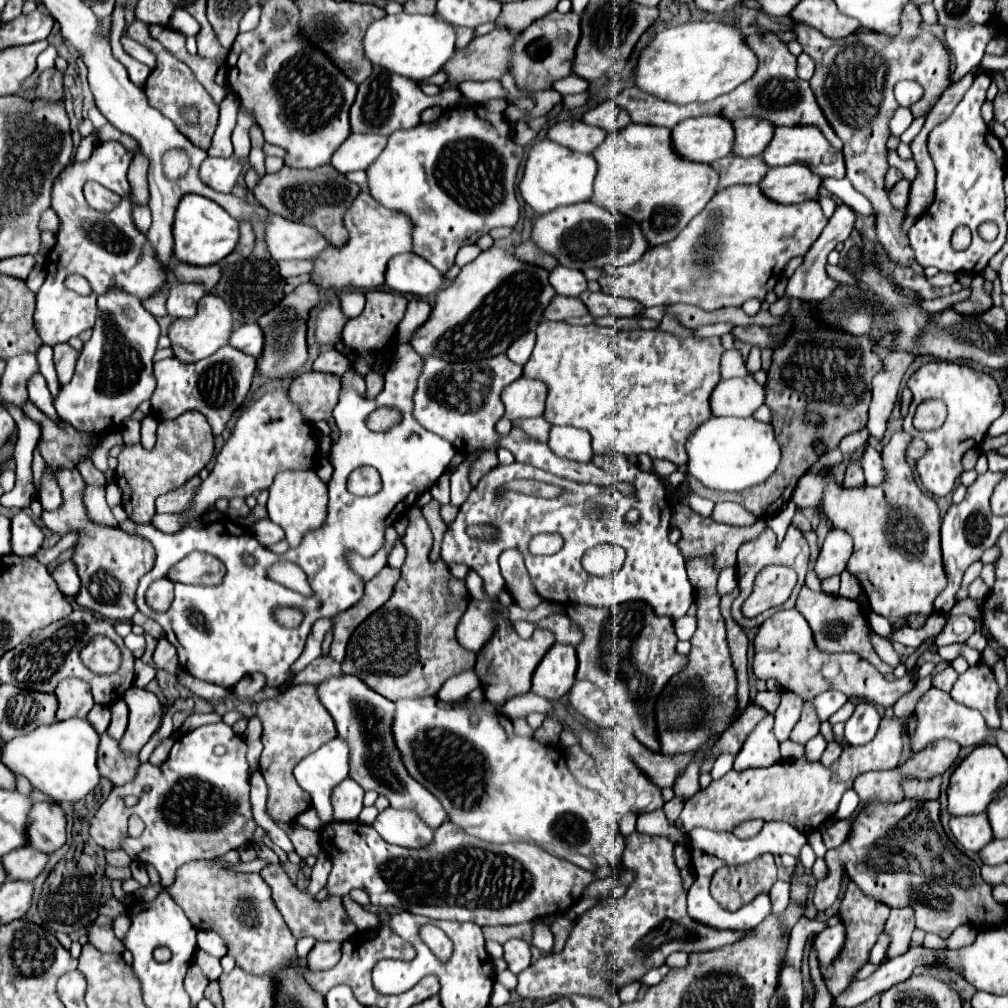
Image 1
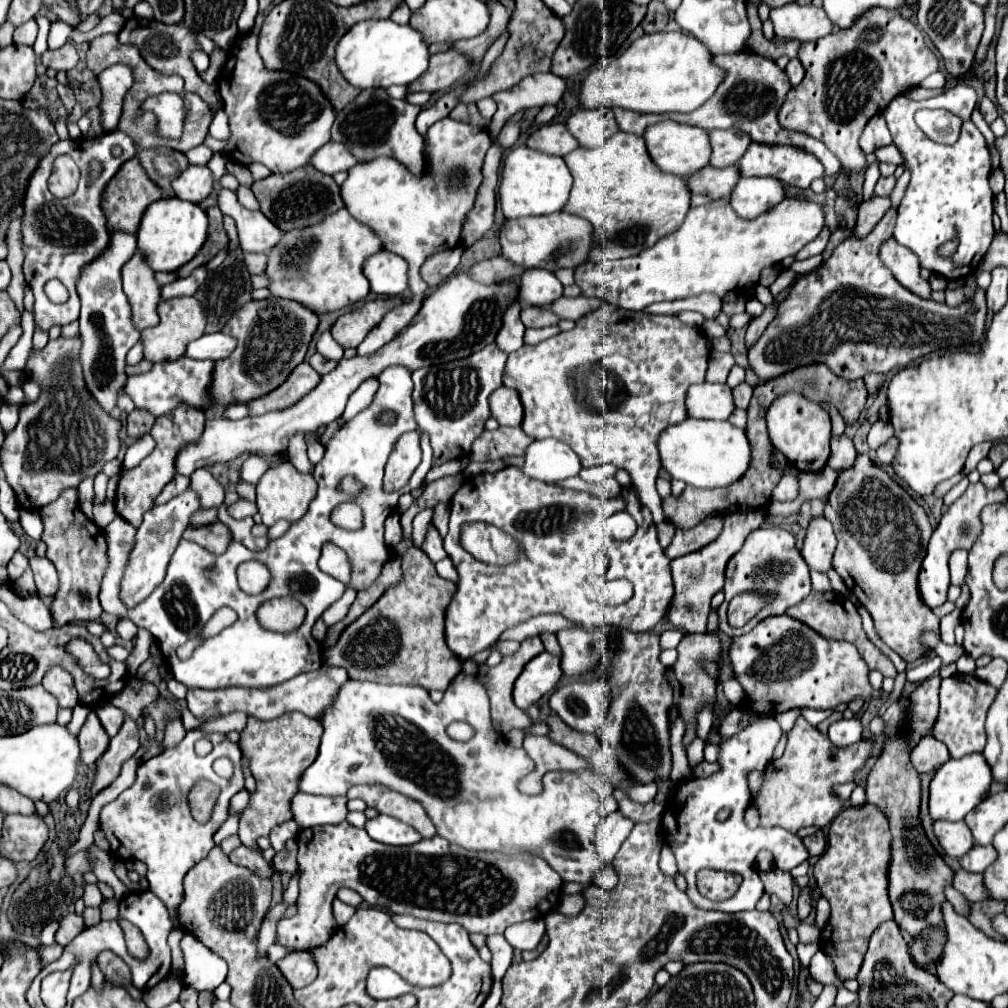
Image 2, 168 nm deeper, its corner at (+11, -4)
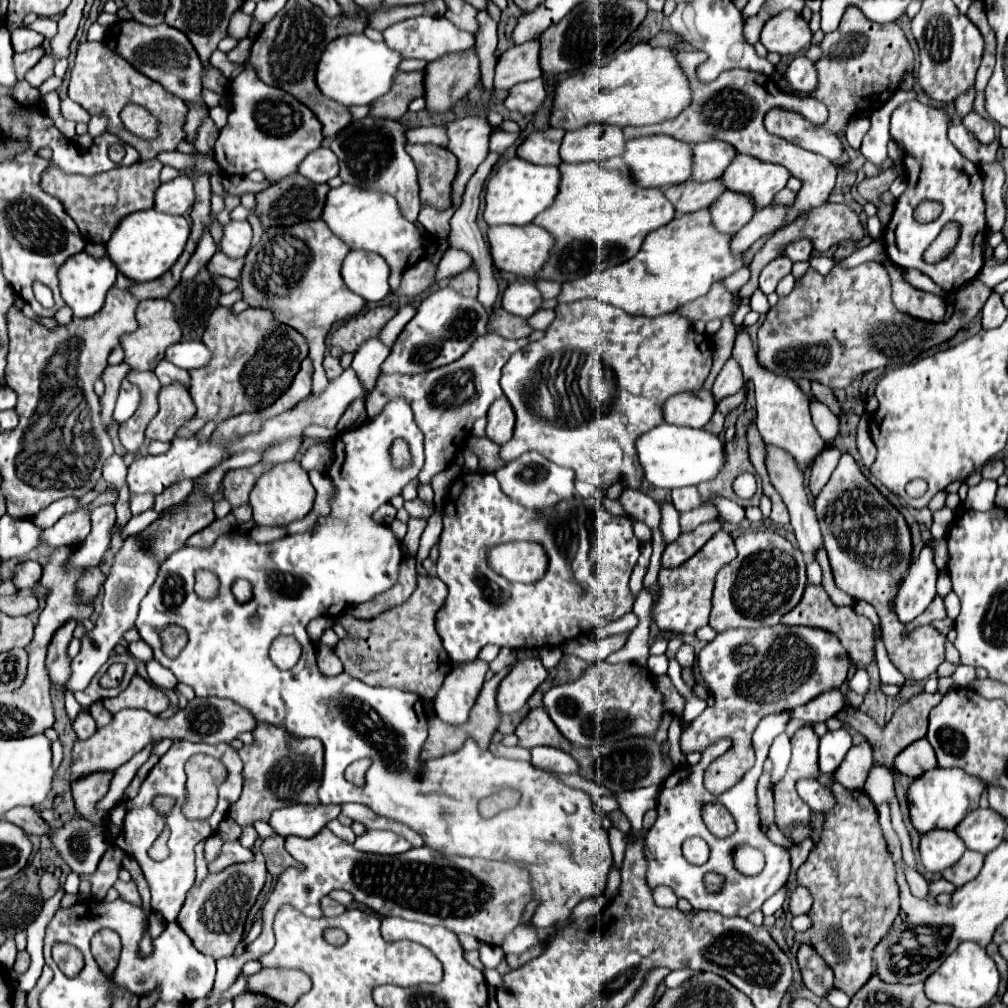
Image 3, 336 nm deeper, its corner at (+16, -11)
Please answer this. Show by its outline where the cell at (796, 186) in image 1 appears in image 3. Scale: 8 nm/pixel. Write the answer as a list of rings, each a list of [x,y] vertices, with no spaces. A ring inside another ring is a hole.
[[[726,190],[712,206],[710,206],[712,222],[720,232],[736,234],[742,226],[746,226],[756,214],[756,202],[748,198],[748,194],[736,194]]]

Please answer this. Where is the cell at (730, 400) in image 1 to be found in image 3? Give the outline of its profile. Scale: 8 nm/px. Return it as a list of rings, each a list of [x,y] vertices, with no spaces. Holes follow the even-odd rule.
[[[692,390],[692,392],[680,392],[666,400],[662,406],[664,422],[676,424],[676,426],[692,426],[692,428],[704,428],[710,418],[716,412],[716,398],[712,390]]]

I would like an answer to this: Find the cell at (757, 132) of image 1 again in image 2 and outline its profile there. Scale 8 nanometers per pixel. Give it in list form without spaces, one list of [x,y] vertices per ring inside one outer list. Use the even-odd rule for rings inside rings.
[[[709,131],[709,143],[711,143],[709,165],[723,169],[739,163],[741,155],[751,145],[751,139],[749,135],[743,135],[743,131]]]

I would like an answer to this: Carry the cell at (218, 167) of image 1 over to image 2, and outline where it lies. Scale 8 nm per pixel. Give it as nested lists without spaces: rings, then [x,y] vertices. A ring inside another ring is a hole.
[[[191,165],[171,181],[173,195],[189,203],[201,203],[213,191],[211,171],[207,167]]]

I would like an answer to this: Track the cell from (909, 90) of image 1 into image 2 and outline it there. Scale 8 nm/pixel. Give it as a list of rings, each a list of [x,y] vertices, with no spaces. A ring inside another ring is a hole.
[[[957,83],[945,93],[925,99],[911,101],[905,95],[897,95],[893,103],[883,111],[887,127],[891,131],[893,143],[903,155],[903,167],[911,173],[909,187],[901,205],[897,207],[897,227],[893,237],[899,245],[913,249],[921,261],[921,267],[927,269],[927,249],[937,249],[943,245],[943,239],[949,239],[951,231],[959,233],[959,249],[951,261],[959,269],[967,271],[937,271],[947,275],[947,279],[961,279],[963,275],[975,271],[987,253],[993,241],[993,193],[989,187],[991,159],[983,135],[971,123],[971,113],[977,103],[977,93],[967,83]],[[919,109],[947,109],[963,119],[961,135],[955,145],[941,145],[931,141],[915,123],[915,113]]]

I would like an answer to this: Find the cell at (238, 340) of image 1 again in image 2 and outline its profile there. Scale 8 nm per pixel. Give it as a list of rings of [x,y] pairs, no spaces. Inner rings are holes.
[[[209,333],[201,335],[201,339],[195,339],[187,345],[185,355],[191,359],[211,359],[219,361],[225,359],[235,347],[235,339],[225,333]]]

